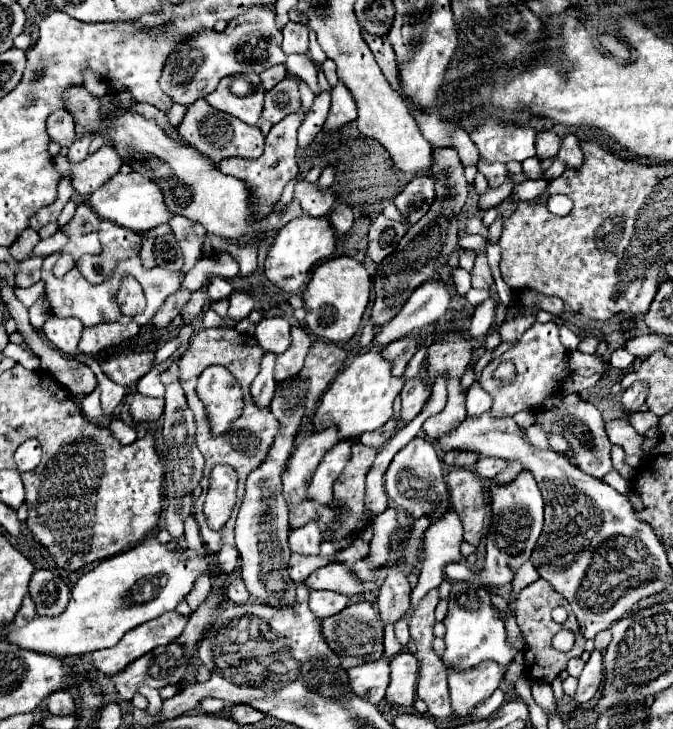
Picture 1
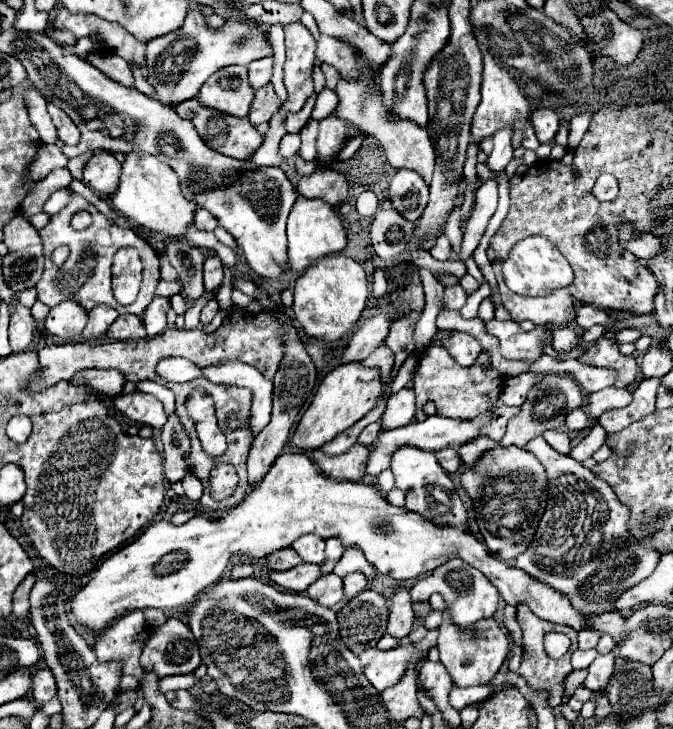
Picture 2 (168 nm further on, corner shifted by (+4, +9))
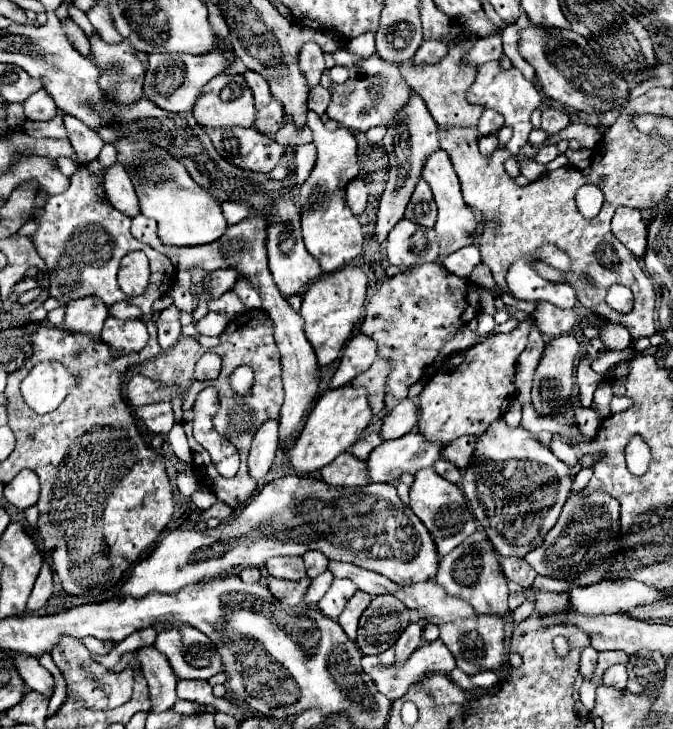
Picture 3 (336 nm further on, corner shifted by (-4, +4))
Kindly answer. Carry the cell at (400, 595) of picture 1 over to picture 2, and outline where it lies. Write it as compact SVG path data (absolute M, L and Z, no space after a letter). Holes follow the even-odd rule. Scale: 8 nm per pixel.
M398 586L394 594L390 596L390 616L388 616L388 634L396 638L404 638L414 622L414 612L412 612L412 598L410 598L410 588L408 586Z

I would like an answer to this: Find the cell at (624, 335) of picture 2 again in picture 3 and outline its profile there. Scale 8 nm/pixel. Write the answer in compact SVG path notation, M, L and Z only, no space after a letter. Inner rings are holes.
M604 323L598 325L600 331L600 341L604 343L606 349L610 351L622 351L630 345L630 333L622 327L622 325L612 325L612 323Z

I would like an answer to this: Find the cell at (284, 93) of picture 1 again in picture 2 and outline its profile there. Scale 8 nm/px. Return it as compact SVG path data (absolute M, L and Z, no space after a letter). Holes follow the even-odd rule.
M266 84L262 86L260 90L256 90L256 98L252 102L252 108L250 108L250 114L248 114L248 120L258 126L260 122L268 122L282 106L282 100L278 98L278 94L274 92L272 84Z

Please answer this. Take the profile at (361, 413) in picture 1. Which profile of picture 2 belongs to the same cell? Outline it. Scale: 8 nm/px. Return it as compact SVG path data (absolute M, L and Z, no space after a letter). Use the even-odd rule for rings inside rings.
M362 362L340 364L338 368L328 372L320 382L312 404L308 406L308 410L304 412L302 420L296 426L296 432L292 436L292 446L296 446L302 452L320 448L322 444L330 442L334 436L356 424L362 416L366 416L382 398L382 394L384 394L384 384L380 382L380 370L366 368Z

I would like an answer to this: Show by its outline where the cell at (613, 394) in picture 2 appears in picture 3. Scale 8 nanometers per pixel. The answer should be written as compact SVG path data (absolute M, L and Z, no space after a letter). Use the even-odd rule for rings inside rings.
M610 385L596 389L594 405L596 405L596 411L602 413L602 417L610 415L610 399L612 399L612 387Z

